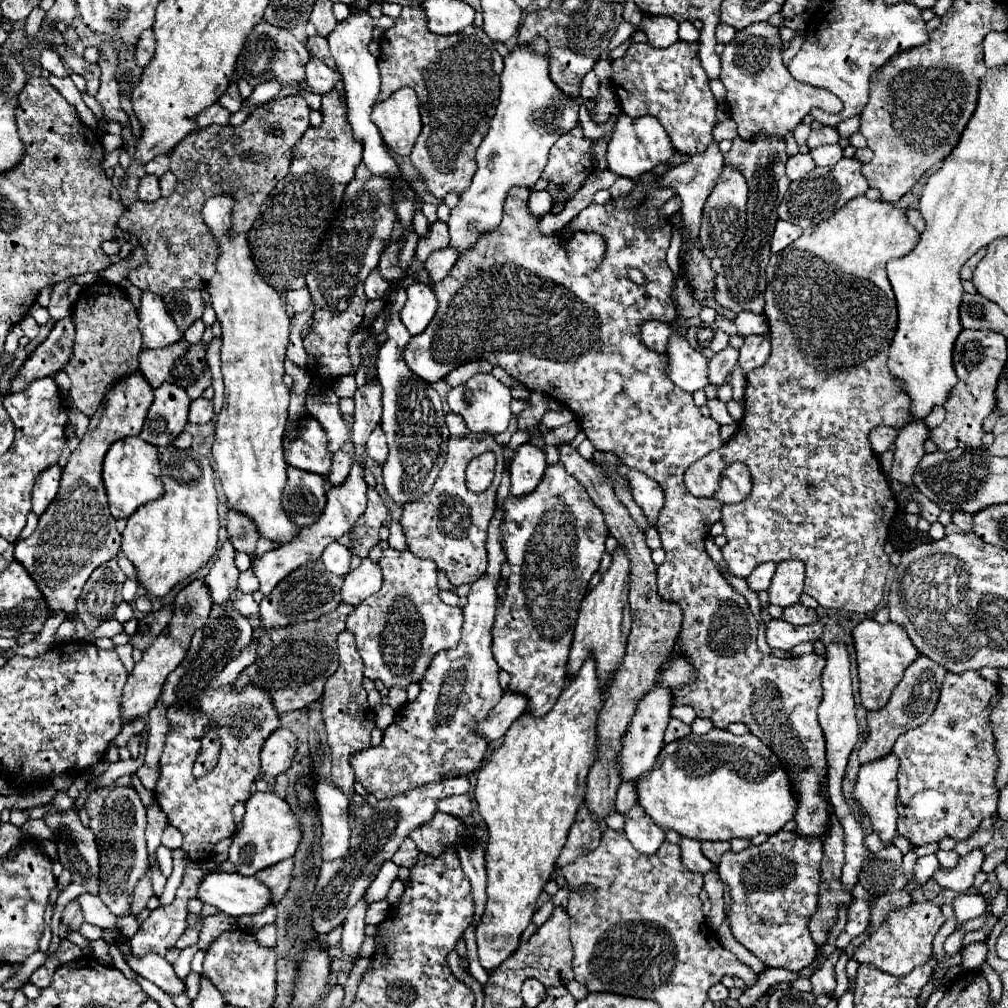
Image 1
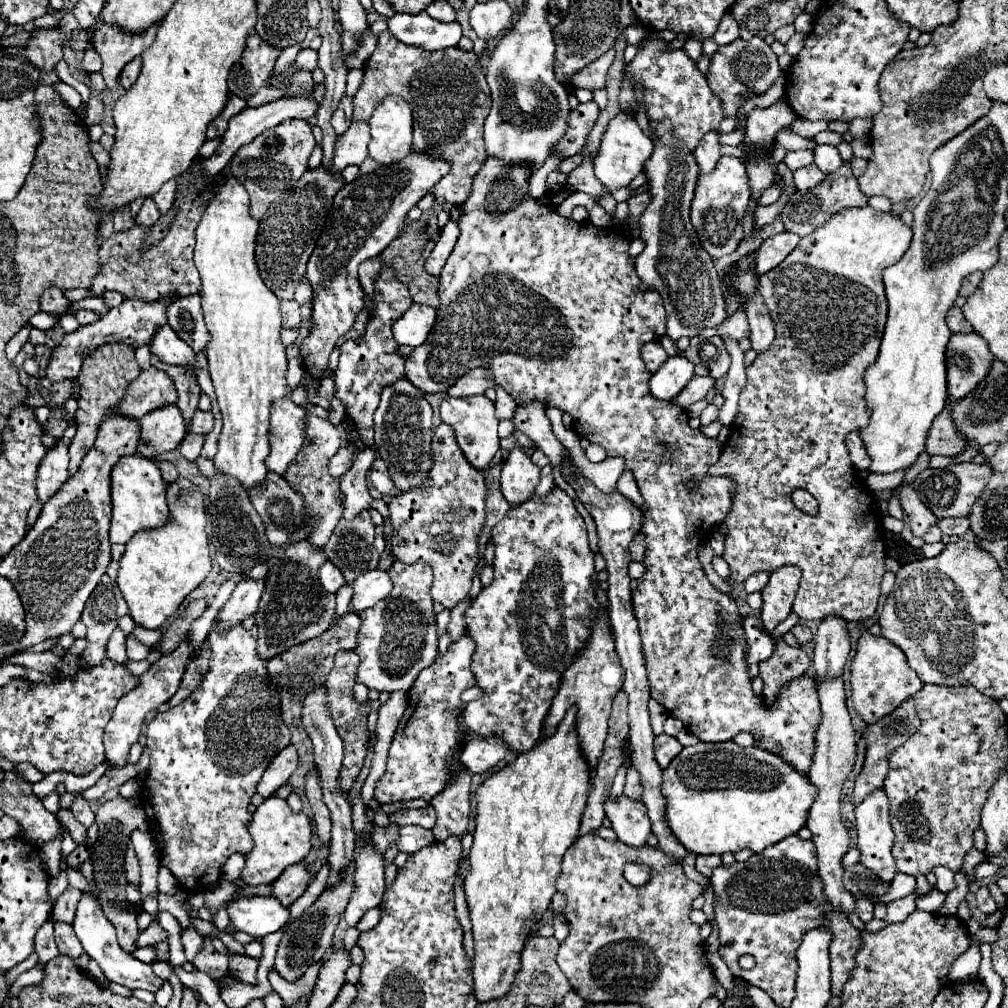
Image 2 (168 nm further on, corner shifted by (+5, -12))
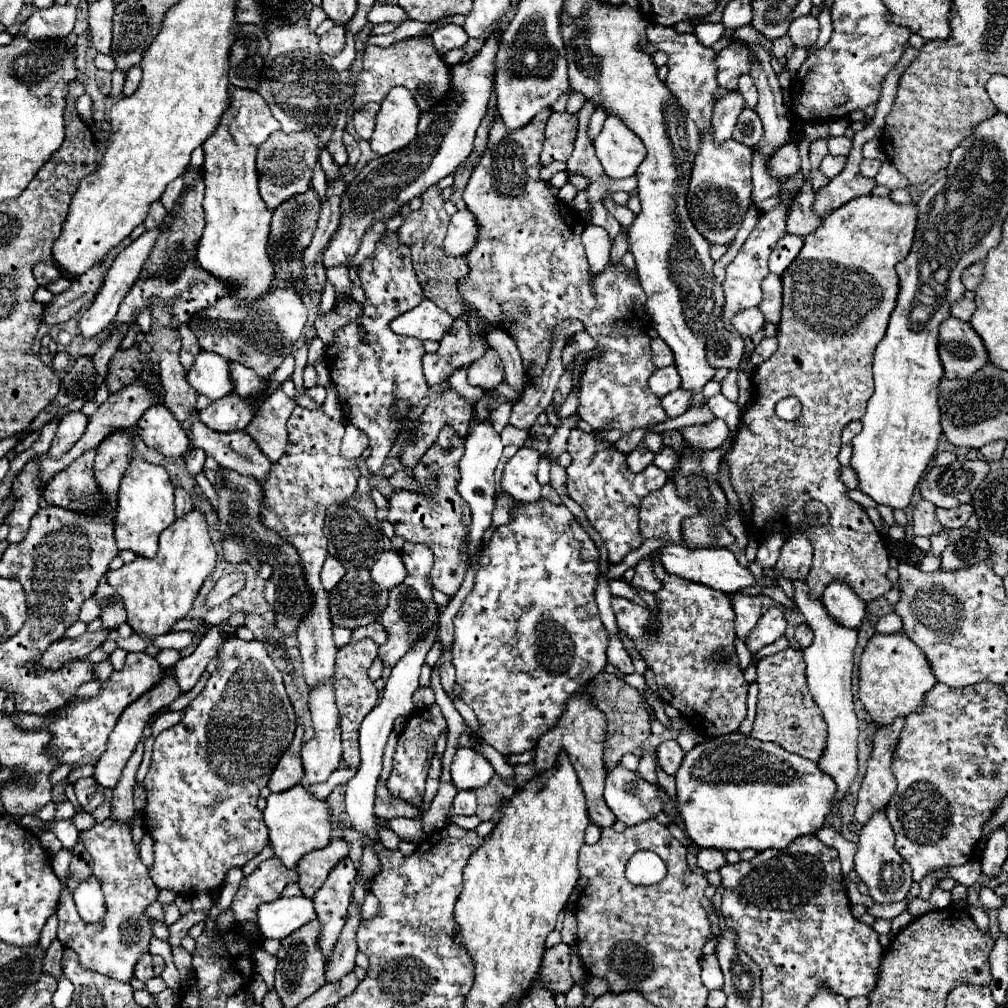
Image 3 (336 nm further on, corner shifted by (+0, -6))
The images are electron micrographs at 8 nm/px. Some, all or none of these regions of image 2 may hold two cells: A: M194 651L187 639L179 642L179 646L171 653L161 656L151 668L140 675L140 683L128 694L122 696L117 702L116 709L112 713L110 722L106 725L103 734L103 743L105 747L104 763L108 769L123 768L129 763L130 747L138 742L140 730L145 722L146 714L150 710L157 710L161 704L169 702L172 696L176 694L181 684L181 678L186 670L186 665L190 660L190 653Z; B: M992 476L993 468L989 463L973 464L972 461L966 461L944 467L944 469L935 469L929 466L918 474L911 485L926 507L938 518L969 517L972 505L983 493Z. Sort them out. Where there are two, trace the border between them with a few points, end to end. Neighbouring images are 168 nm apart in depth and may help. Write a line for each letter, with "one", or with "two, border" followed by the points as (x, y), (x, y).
A: one
B: one

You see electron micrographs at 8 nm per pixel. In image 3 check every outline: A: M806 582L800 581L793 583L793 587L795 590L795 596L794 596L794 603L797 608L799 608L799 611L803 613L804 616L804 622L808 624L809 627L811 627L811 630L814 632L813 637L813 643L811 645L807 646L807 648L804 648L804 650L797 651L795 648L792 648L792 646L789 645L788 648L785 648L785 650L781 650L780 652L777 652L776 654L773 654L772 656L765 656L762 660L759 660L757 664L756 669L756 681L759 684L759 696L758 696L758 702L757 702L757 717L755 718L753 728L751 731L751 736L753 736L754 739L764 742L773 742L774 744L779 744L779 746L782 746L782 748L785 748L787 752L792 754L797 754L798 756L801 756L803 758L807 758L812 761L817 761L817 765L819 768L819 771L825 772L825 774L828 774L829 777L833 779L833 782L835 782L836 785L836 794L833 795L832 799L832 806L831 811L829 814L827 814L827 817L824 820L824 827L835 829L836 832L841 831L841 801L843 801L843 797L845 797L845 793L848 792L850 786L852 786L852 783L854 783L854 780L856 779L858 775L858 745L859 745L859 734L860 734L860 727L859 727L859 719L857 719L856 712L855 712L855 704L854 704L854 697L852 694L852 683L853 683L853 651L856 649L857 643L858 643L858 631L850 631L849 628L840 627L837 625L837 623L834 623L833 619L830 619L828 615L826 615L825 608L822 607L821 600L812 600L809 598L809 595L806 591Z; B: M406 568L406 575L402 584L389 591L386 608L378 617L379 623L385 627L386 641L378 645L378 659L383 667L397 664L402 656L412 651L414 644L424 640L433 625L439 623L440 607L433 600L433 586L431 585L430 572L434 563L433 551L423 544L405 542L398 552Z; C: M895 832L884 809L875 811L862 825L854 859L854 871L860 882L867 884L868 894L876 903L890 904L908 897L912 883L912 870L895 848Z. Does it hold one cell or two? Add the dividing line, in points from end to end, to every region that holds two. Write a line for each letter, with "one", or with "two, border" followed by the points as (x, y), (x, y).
A: two, border (802, 652), (809, 695), (821, 710), (826, 727), (824, 747), (820, 756), (815, 760)
B: one
C: one

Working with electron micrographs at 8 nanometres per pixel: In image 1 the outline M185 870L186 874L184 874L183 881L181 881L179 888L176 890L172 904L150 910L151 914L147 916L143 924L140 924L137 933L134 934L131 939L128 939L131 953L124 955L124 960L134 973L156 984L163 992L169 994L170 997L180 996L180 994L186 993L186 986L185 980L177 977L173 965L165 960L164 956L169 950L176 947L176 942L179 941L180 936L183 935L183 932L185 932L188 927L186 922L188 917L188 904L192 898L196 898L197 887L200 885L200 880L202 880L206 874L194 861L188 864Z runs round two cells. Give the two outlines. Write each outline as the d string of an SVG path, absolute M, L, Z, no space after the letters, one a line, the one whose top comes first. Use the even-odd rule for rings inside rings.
M192 861L185 868L186 874L183 876L183 881L176 890L175 898L172 904L160 906L155 910L150 910L151 914L147 916L143 924L140 924L139 930L131 939L128 939L131 947L131 953L136 958L143 958L147 954L157 954L164 957L169 950L176 947L176 942L179 941L183 932L188 927L186 919L188 917L188 904L192 898L196 898L197 887L200 885L200 880L205 877L206 872L199 865Z
M129 953L124 955L124 960L134 973L150 980L170 997L186 993L185 980L177 977L173 965L164 957L147 954L143 958L136 958L133 953Z

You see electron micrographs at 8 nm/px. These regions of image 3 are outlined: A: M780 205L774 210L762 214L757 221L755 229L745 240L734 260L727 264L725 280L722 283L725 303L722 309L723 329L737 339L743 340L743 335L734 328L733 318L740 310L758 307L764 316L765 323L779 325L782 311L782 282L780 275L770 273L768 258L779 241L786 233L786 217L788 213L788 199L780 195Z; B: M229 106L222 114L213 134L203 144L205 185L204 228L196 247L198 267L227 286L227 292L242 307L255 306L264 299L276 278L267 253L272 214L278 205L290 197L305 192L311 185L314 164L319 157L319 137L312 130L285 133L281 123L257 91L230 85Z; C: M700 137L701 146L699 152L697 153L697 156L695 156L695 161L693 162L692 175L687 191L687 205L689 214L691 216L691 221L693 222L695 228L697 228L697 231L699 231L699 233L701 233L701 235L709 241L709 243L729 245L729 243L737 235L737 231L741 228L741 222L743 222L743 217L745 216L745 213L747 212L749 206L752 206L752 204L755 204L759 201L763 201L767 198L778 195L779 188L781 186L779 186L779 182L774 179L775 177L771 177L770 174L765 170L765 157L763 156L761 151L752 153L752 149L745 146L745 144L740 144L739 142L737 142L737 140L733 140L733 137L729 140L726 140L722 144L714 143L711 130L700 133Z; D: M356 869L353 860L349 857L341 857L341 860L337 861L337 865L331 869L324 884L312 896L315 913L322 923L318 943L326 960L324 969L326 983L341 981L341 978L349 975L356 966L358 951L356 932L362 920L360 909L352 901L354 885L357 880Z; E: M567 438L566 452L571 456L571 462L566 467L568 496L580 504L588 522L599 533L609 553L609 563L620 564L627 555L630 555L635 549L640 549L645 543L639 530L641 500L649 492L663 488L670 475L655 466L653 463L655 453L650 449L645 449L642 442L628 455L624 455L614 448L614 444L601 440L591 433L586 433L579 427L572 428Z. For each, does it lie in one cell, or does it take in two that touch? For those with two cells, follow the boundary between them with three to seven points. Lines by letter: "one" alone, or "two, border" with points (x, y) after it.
A: two, border (770, 273), (760, 283), (761, 298), (757, 304), (758, 306)
B: two, border (280, 130), (273, 131), (257, 147), (255, 155), (258, 192), (260, 198), (272, 211)
C: two, border (752, 153), (750, 169), (750, 199), (752, 203)
D: two, border (352, 901), (348, 905), (345, 922), (329, 952), (328, 961)
E: two, border (626, 455), (625, 466), (632, 472), (642, 471), (652, 463)

